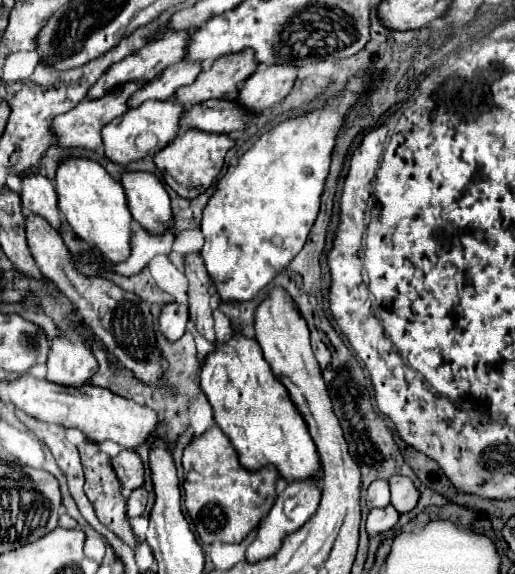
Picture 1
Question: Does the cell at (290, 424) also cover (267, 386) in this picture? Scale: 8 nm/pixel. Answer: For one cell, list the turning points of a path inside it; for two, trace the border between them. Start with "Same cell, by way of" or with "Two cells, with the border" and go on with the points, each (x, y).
Same cell, by way of (276, 405)

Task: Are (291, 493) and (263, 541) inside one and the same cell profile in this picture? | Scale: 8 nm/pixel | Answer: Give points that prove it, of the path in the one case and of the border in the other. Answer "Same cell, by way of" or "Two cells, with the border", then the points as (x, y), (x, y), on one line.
Same cell, by way of (284, 496), (280, 503)

